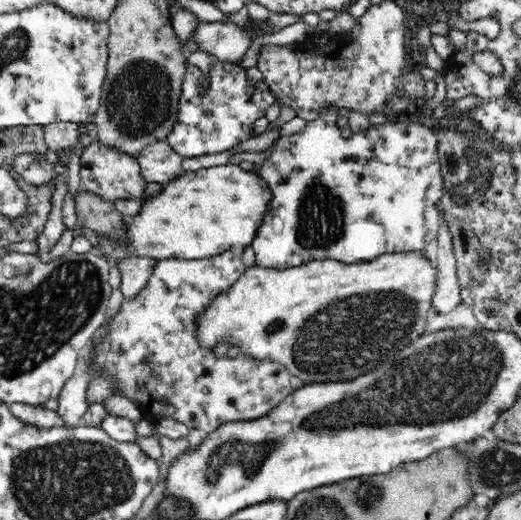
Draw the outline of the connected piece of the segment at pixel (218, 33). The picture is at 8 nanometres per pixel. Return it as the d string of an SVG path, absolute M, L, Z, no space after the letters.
M248 16L246 24L224 22L201 22L193 34L194 42L222 62L238 64L250 44L260 36L273 33L273 26L266 20Z

